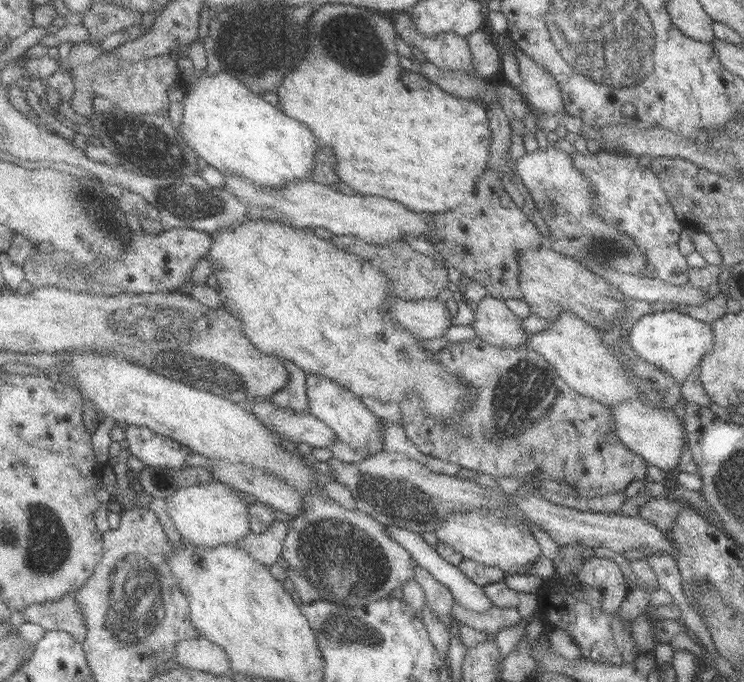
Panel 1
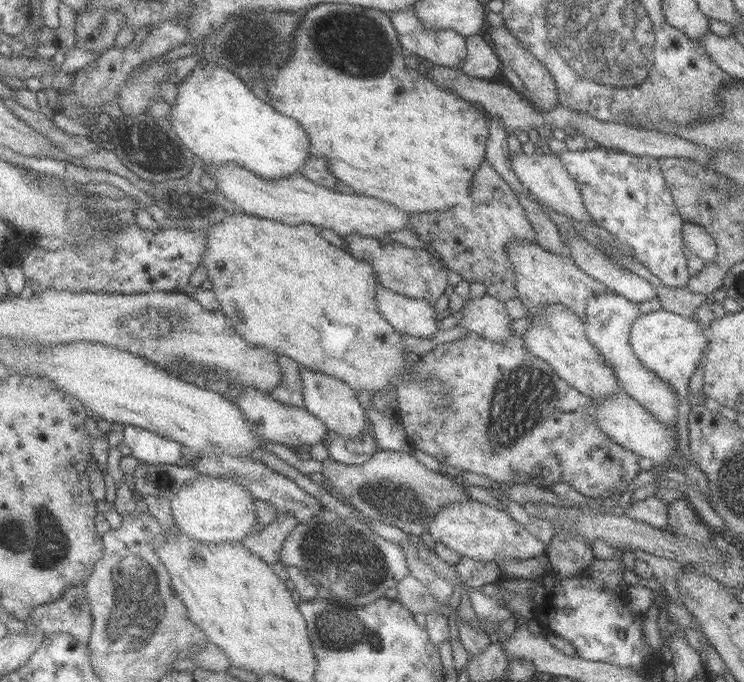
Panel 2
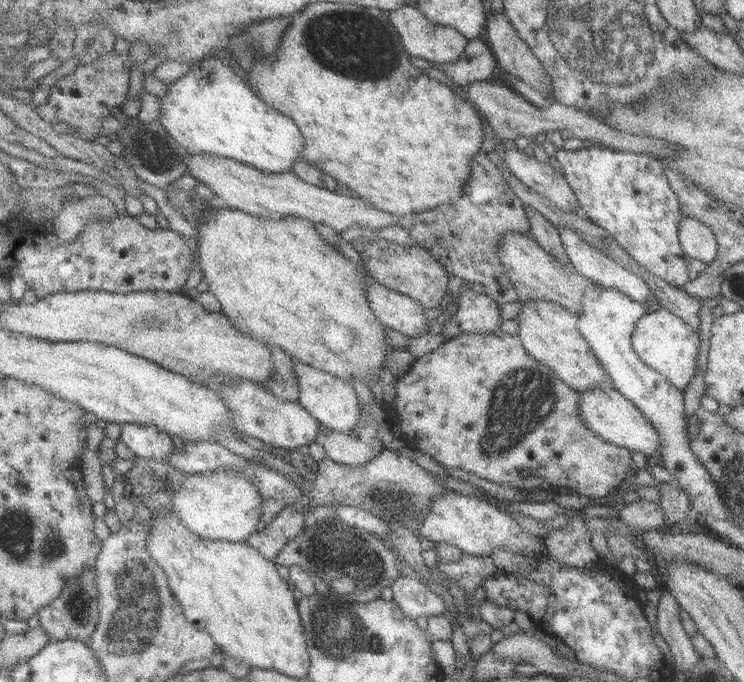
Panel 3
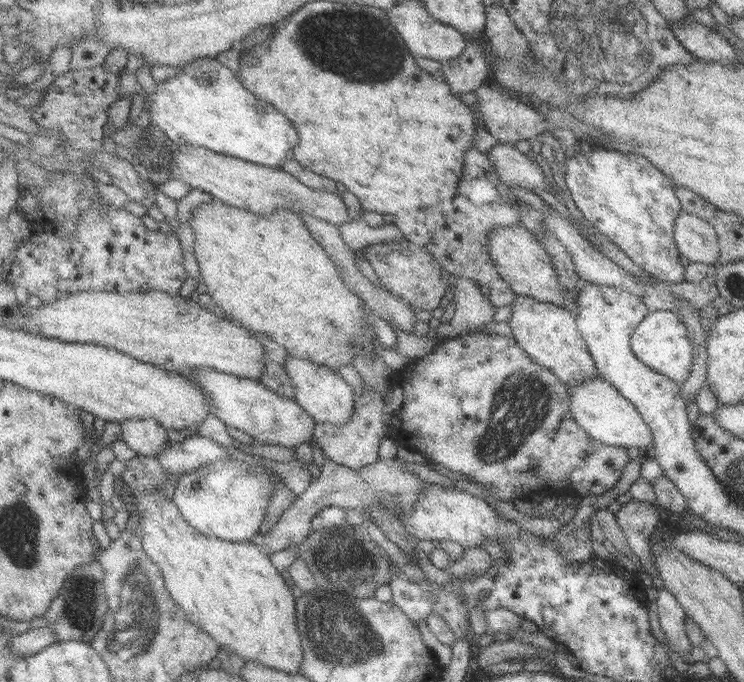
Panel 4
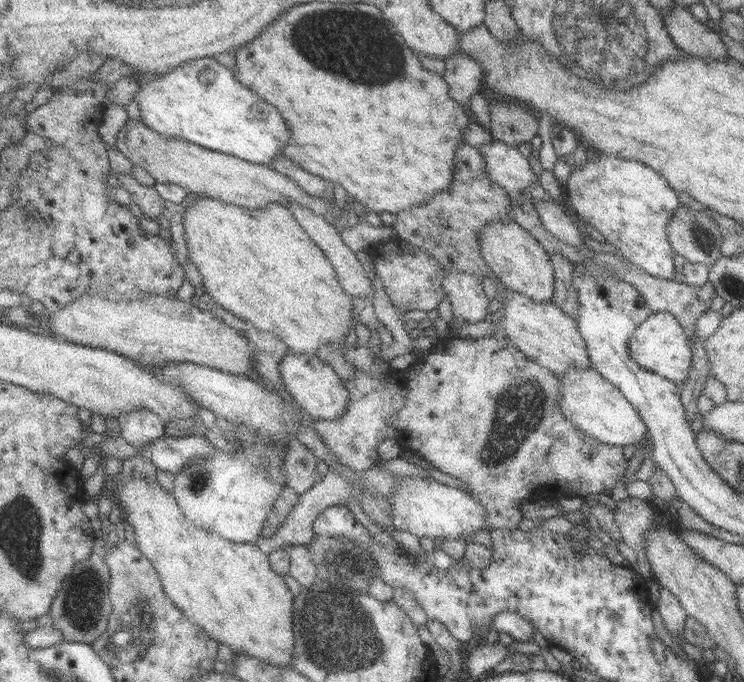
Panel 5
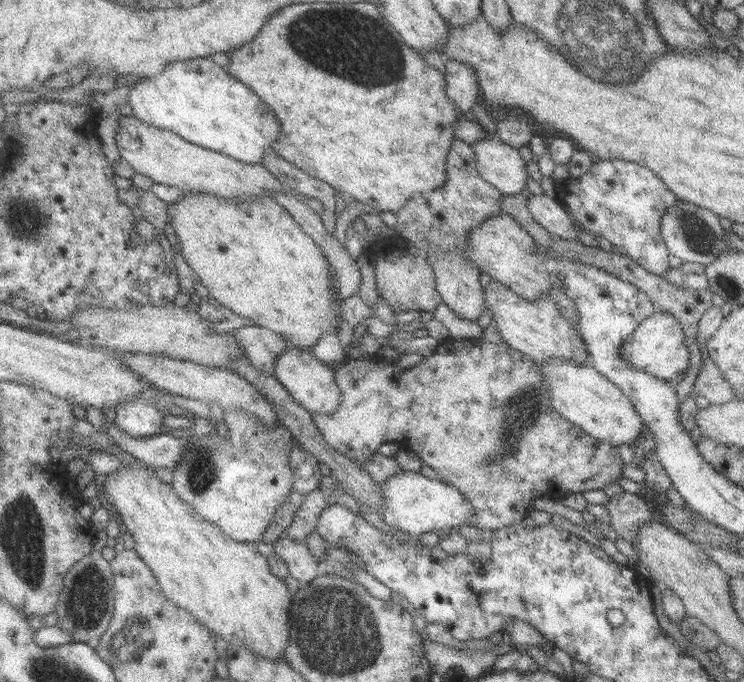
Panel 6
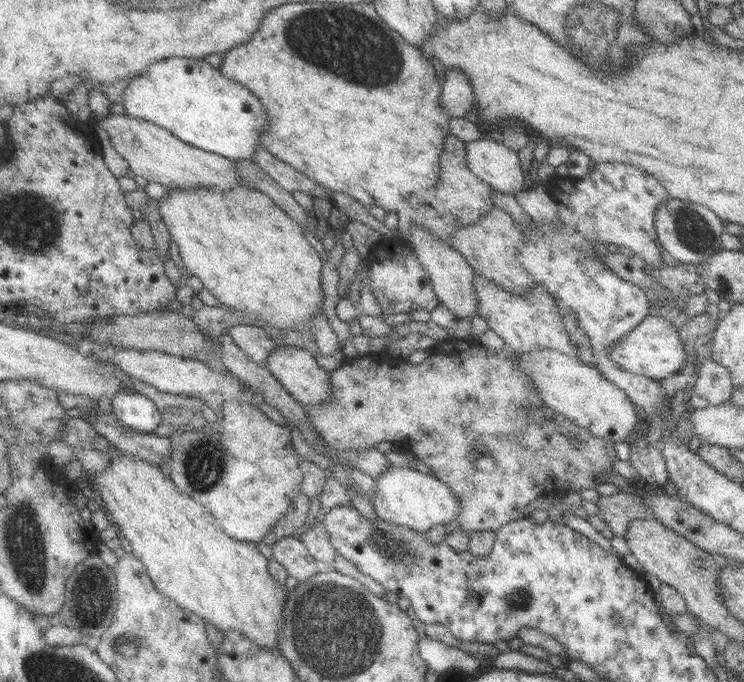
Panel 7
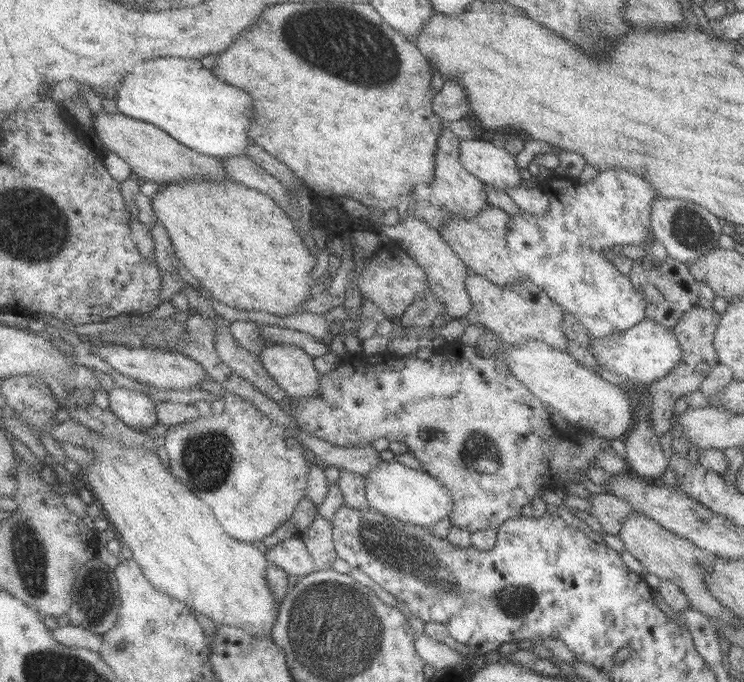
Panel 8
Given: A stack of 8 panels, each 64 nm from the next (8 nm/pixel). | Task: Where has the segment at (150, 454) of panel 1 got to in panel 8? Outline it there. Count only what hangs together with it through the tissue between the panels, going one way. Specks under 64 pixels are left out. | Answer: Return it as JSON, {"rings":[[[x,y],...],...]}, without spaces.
{"rings":[[[115,386],[110,392],[110,408],[131,427],[152,427],[159,424],[157,401],[138,388]]]}

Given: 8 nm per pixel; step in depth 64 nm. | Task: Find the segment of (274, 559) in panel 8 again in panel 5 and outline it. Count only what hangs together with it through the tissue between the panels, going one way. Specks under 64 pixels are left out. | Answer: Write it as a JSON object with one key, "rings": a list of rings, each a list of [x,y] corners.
{"rings":[[[307,545],[285,546],[284,552],[292,557],[291,576],[296,578],[303,587],[312,588],[320,579],[320,571]]]}

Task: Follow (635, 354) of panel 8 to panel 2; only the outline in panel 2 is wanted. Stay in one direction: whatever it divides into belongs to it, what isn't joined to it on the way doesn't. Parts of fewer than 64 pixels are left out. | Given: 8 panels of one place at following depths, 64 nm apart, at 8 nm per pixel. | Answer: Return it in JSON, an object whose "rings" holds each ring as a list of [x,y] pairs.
{"rings":[[[660,309],[648,314],[641,314],[631,326],[630,346],[636,358],[652,372],[655,372],[666,383],[673,386],[678,395],[677,446],[682,452],[682,459],[691,463],[690,441],[688,436],[690,377],[694,374],[696,366],[704,360],[704,353],[711,342],[708,328],[696,319],[684,318],[668,310]]]}

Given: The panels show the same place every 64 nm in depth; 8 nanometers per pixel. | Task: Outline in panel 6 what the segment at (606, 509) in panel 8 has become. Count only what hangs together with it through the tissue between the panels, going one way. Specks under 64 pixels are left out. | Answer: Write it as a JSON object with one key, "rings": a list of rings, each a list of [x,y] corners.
{"rings":[[[625,491],[620,496],[610,497],[605,507],[608,509],[612,536],[625,538],[632,544],[638,526],[652,520],[654,509],[650,498]]]}

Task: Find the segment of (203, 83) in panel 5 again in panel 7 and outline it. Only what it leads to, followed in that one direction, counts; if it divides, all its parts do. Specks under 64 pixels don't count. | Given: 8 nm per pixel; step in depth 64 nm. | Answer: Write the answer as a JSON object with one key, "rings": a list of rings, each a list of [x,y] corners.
{"rings":[[[172,57],[156,64],[150,65],[146,70],[130,80],[130,84],[126,91],[124,92],[124,101],[122,102],[125,106],[126,114],[132,117],[149,120],[150,122],[159,124],[168,130],[171,130],[176,136],[179,136],[184,142],[192,144],[198,148],[207,150],[208,152],[215,152],[222,156],[226,156],[236,161],[241,161],[242,159],[253,159],[256,154],[256,149],[258,145],[261,144],[261,136],[264,131],[269,129],[269,114],[267,113],[267,108],[262,104],[262,100],[246,86],[234,82],[231,78],[228,78],[224,73],[222,68],[215,68],[212,64],[206,62],[205,59],[189,59],[182,57]]]}

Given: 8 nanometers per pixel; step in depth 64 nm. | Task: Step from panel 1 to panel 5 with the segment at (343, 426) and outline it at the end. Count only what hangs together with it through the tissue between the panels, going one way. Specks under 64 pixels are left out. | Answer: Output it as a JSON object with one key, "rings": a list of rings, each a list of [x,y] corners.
{"rings":[[[294,354],[286,356],[281,367],[287,390],[290,391],[299,405],[313,414],[316,420],[336,420],[340,418],[350,404],[350,391],[340,373],[329,363],[312,354]]]}

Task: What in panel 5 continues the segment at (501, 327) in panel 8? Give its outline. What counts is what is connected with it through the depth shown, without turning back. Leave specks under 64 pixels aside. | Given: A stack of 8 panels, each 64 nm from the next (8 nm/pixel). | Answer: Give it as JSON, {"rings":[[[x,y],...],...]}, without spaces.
{"rings":[[[486,278],[484,282],[486,293],[491,300],[496,300],[501,294],[507,298],[501,308],[505,316],[499,325],[505,329],[506,338],[516,346],[516,349],[526,353],[533,361],[544,368],[549,368],[560,377],[570,367],[592,368],[587,345],[579,331],[577,319],[564,312],[555,302],[548,300],[537,303],[529,296],[508,289],[496,278]]]}

